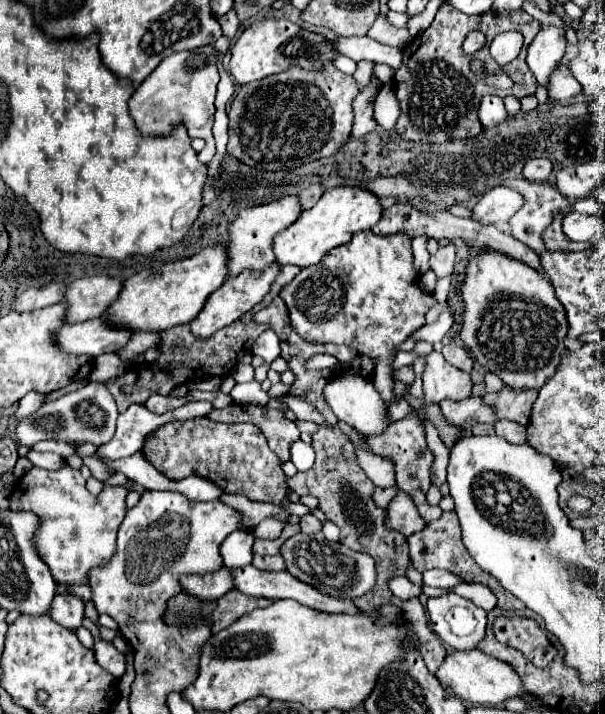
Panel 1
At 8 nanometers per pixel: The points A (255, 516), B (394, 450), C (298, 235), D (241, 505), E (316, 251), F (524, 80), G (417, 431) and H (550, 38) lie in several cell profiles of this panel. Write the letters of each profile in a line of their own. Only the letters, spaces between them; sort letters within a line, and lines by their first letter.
A D
B G
C E
F
H

